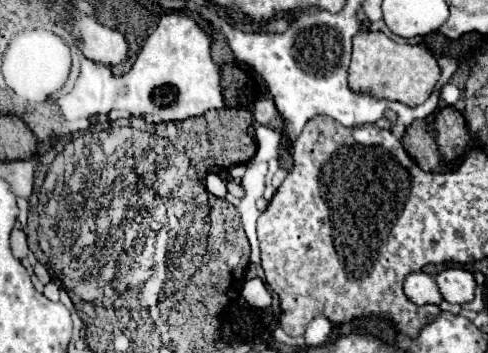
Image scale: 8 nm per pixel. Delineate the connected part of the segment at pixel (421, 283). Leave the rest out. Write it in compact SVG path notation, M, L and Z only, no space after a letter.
M413 272L405 278L405 294L417 306L425 304L441 304L443 296L435 284L435 278L425 272Z

